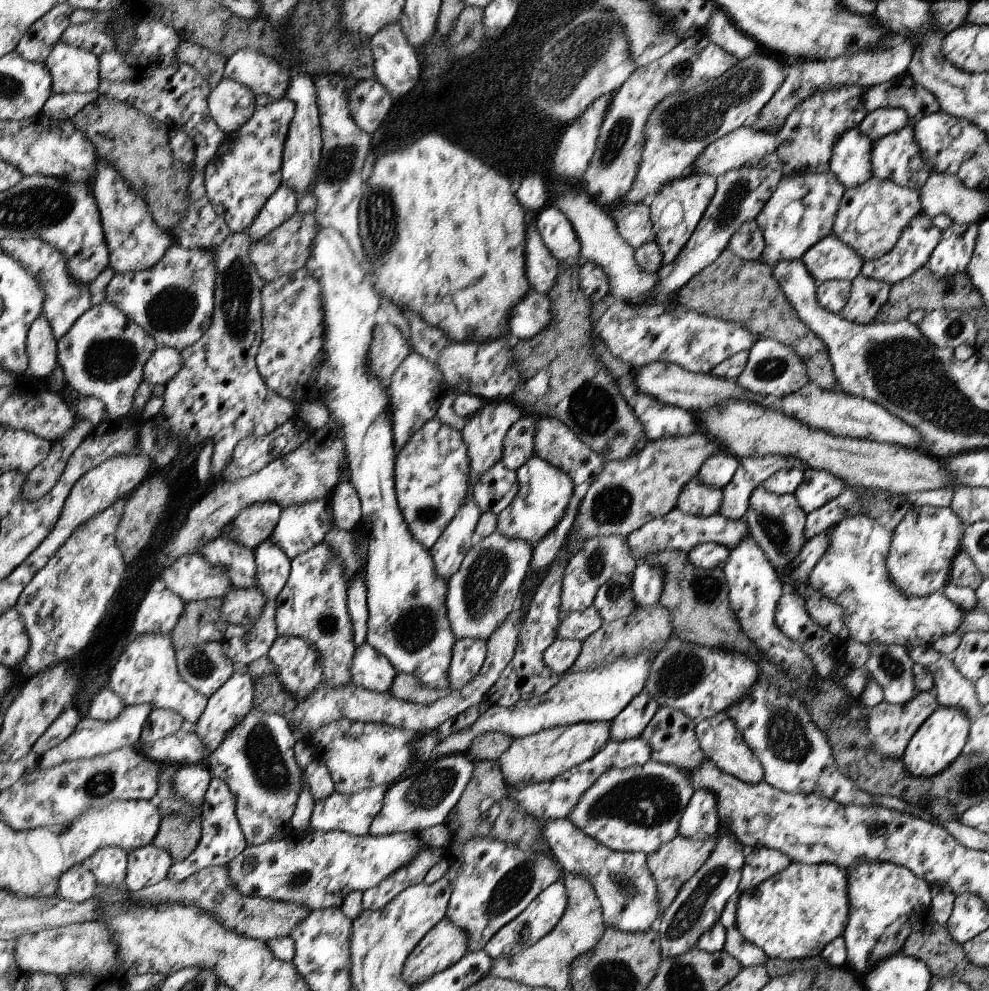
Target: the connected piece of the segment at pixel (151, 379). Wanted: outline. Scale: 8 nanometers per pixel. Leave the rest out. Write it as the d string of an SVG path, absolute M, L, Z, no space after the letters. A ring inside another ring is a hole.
M159 346L143 369L143 378L151 387L156 384L166 385L183 366L183 355L179 350L174 347Z

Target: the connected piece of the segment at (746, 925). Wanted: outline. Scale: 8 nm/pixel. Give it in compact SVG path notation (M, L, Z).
M793 861L788 868L785 868L782 872L775 874L772 878L765 880L762 884L759 884L755 889L747 891L746 893L740 893L738 910L736 915L738 930L743 934L743 937L748 942L753 942L756 946L759 946L770 959L782 959L783 961L797 961L801 962L804 959L812 958L821 954L822 949L835 938L843 936L849 915L849 898L848 898L848 879L847 870L842 869L835 864L802 864L801 862Z

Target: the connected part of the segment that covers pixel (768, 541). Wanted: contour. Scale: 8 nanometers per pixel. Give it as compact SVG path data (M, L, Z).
M764 483L754 487L748 501L748 510L744 520L748 523L750 534L753 536L755 543L764 551L772 566L775 568L778 576L782 575L785 580L784 586L788 581L796 581L797 586L792 591L796 591L803 596L805 588L810 585L807 578L794 580L795 565L793 562L800 554L802 545L805 540L805 524L807 514L801 509L797 498L793 494L777 495L771 493Z

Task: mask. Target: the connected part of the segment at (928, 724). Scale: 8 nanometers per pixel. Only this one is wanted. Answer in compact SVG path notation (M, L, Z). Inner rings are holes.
M940 706L910 739L901 758L907 771L913 777L928 778L946 770L961 755L967 744L970 727L969 718L961 710Z

